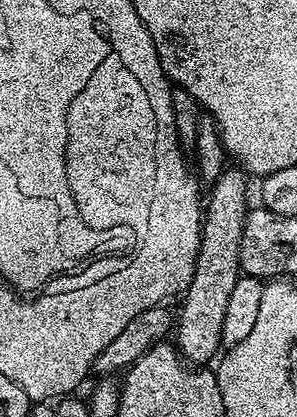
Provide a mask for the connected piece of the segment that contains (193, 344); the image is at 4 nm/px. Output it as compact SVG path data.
M223 170L222 176L209 188L210 200L205 200L204 214L200 219L200 249L198 250L198 260L196 269L192 273L192 281L184 293L181 300L182 308L176 311L176 346L179 355L191 365L209 364L209 359L213 357L222 347L220 329L224 329L224 312L228 306L228 297L232 293L232 285L240 277L240 260L242 257L242 230L246 224L246 213L248 202L246 203L246 182L247 176L241 170Z

